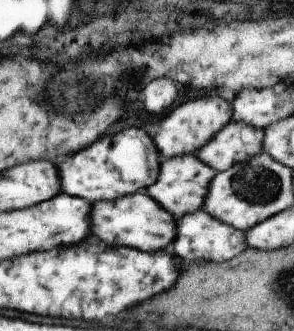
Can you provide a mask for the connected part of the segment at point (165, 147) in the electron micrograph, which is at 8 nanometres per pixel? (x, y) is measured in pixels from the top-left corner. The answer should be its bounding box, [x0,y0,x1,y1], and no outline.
[147,96,233,163]

